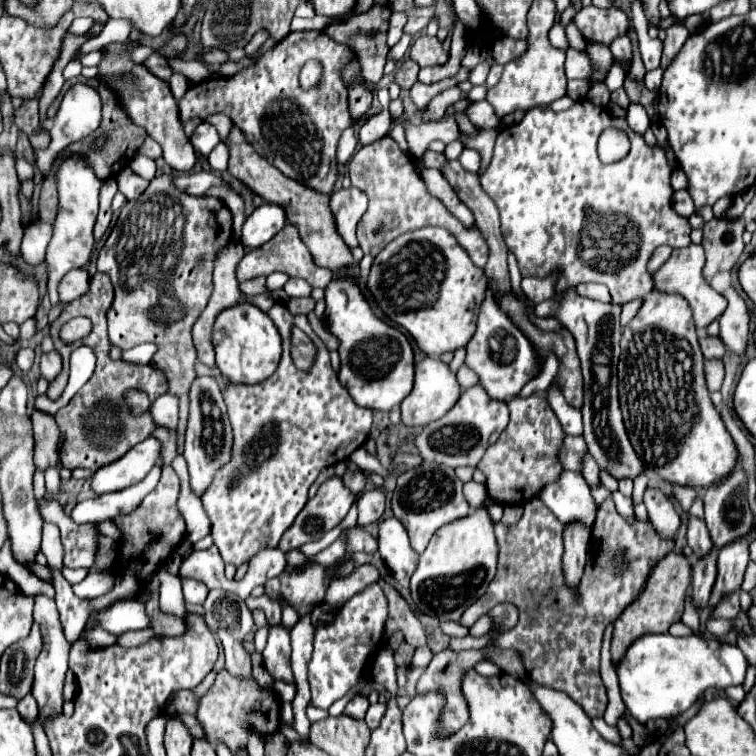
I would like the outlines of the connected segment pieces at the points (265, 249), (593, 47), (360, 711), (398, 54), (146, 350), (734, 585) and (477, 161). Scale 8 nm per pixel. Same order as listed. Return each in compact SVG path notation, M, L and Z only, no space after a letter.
M287 224L277 236L273 236L271 242L263 244L263 246L259 246L259 248L255 248L255 250L249 250L249 252L243 256L243 260L239 262L239 266L237 266L237 278L243 282L243 280L255 278L255 276L259 276L259 274L269 276L271 272L277 272L277 270L281 270L281 272L285 272L285 274L289 274L289 276L305 278L313 288L325 288L325 286L331 282L331 278L333 278L331 270L321 268L321 266L315 264L315 260L311 258L311 252L305 248L303 240L299 238L297 228L291 226L291 224Z
M587 42L587 52L593 58L593 62L597 62L597 66L601 66L601 70L605 70L605 72L609 70L609 62L613 60L613 56L611 56L611 52L609 52L609 48L605 44Z
M355 696L347 706L345 706L345 714L355 718L355 720L363 720L365 712L369 708L369 700L365 696Z
M403 33L399 42L390 48L387 56L387 61L396 60L400 61L404 57L407 50L410 48L413 41L413 37L407 33Z
M141 344L141 346L125 350L123 352L123 360L137 362L137 364L147 364L147 362L151 362L151 358L153 358L155 352L157 352L155 344Z
M745 536L737 538L737 542L729 542L719 550L717 582L713 586L709 600L711 606L715 606L723 594L733 592L741 586L747 562L749 562L749 540L745 540Z
M463 148L461 156L459 156L459 162L465 170L469 172L477 172L479 166L481 166L481 154L477 150L471 150L471 148Z

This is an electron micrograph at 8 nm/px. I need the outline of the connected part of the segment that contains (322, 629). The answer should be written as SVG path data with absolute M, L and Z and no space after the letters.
M369 584L365 590L357 592L349 602L345 602L331 622L317 626L313 656L307 666L311 704L327 710L335 700L343 698L353 686L357 686L371 668L377 652L385 644L385 622L387 622L387 598L379 584Z

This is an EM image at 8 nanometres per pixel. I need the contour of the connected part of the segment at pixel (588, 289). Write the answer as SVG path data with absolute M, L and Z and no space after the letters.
M579 284L577 286L577 292L581 296L589 296L589 298L597 298L597 300L603 300L603 302L609 302L611 300L611 294L607 290L607 286L603 284Z

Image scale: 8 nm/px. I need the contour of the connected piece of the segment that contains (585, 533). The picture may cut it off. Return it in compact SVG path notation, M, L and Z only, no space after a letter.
M581 524L565 526L563 532L565 552L563 552L563 578L565 584L577 592L577 586L581 582L585 560L587 560L587 546L589 546L589 530Z

